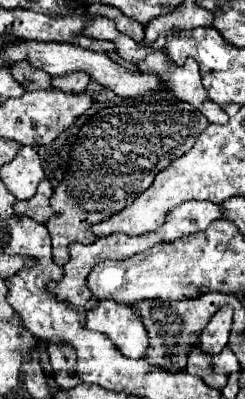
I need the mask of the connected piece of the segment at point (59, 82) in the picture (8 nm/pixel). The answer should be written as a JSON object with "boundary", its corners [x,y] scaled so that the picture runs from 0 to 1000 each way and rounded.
{"boundary":[[[306,180],[306,185],[265,185],[241,195],[216,195],[216,216],[273,236],[339,236],[355,211],[363,211],[363,190],[347,180]]]}

